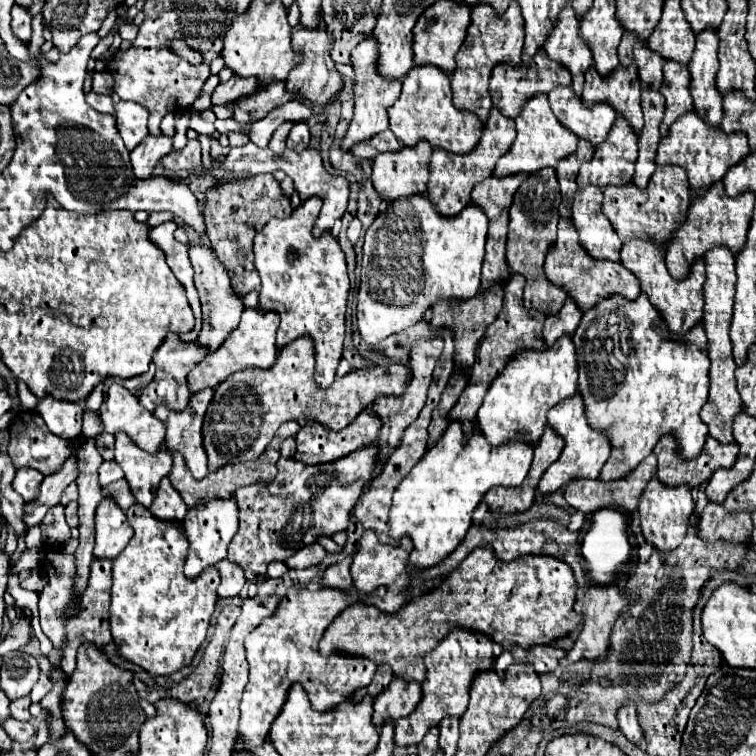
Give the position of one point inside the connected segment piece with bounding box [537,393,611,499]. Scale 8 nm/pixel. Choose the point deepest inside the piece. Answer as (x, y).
(586, 449)

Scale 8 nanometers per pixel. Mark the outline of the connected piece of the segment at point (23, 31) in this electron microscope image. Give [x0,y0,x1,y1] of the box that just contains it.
[11,5,31,41]

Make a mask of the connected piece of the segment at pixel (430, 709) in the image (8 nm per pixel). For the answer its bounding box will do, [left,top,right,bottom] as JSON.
[395,627,499,745]

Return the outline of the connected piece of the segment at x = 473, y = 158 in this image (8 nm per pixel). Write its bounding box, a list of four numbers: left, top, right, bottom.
[427,107,515,215]

